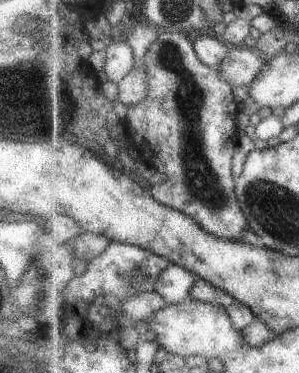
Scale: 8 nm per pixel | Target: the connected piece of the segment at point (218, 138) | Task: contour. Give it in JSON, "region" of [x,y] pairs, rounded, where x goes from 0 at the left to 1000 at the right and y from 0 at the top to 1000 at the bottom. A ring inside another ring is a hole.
{"region":[[[602,83],[538,86],[488,153],[502,201],[498,255],[472,276],[428,284],[415,330],[421,340],[438,340],[472,410],[525,445],[532,477],[502,504],[525,539],[635,576],[659,603],[676,603],[719,635],[819,649],[813,625],[839,603],[793,528],[796,485],[779,469],[779,421],[803,370],[799,300],[813,282],[793,273],[779,228],[739,206],[736,182],[706,180],[666,158],[649,107]]]}

